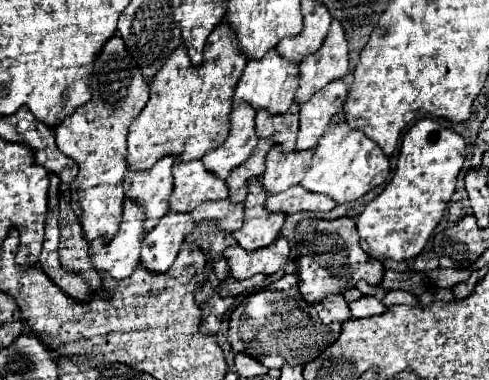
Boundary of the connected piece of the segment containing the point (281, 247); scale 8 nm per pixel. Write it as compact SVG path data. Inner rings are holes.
M278 237L274 245L258 249L258 251L244 251L242 247L228 247L224 251L228 261L230 275L236 279L250 279L256 273L272 275L276 273L290 257L290 245L284 237Z

